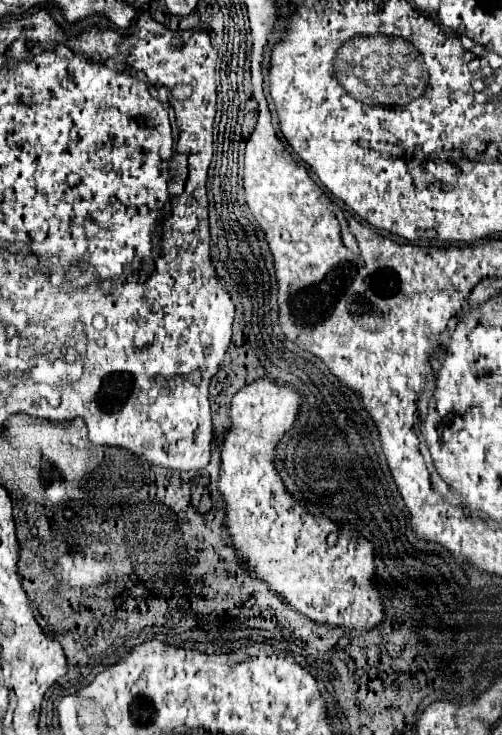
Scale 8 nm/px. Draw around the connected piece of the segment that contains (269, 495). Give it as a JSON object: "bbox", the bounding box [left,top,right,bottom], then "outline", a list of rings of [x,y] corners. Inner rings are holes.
{"bbox":[218,378,382,630],"outline":[[[262,378],[262,380],[256,380],[254,384],[242,388],[240,392],[234,394],[232,398],[232,408],[230,408],[230,420],[232,420],[232,428],[228,430],[228,434],[224,436],[224,442],[222,442],[222,474],[220,474],[220,480],[218,480],[218,490],[220,494],[224,496],[224,502],[226,502],[226,532],[234,538],[234,544],[236,544],[236,552],[238,556],[244,558],[244,564],[250,566],[250,574],[266,584],[270,584],[270,588],[276,592],[278,598],[284,598],[294,610],[302,612],[304,616],[308,616],[310,620],[316,620],[316,622],[326,622],[326,624],[332,624],[332,626],[342,626],[346,630],[370,630],[372,626],[380,624],[382,622],[382,602],[378,598],[378,590],[374,588],[374,558],[372,558],[372,546],[366,544],[362,548],[350,548],[350,542],[336,542],[332,544],[332,530],[336,530],[336,524],[330,522],[328,518],[316,518],[312,514],[306,512],[306,508],[302,508],[298,502],[292,500],[292,496],[286,492],[280,476],[276,474],[272,462],[274,462],[274,446],[276,442],[280,442],[280,438],[284,436],[284,432],[288,432],[296,420],[296,412],[298,412],[298,394],[290,388],[280,388],[278,384],[274,384],[272,380],[268,378]]]}

